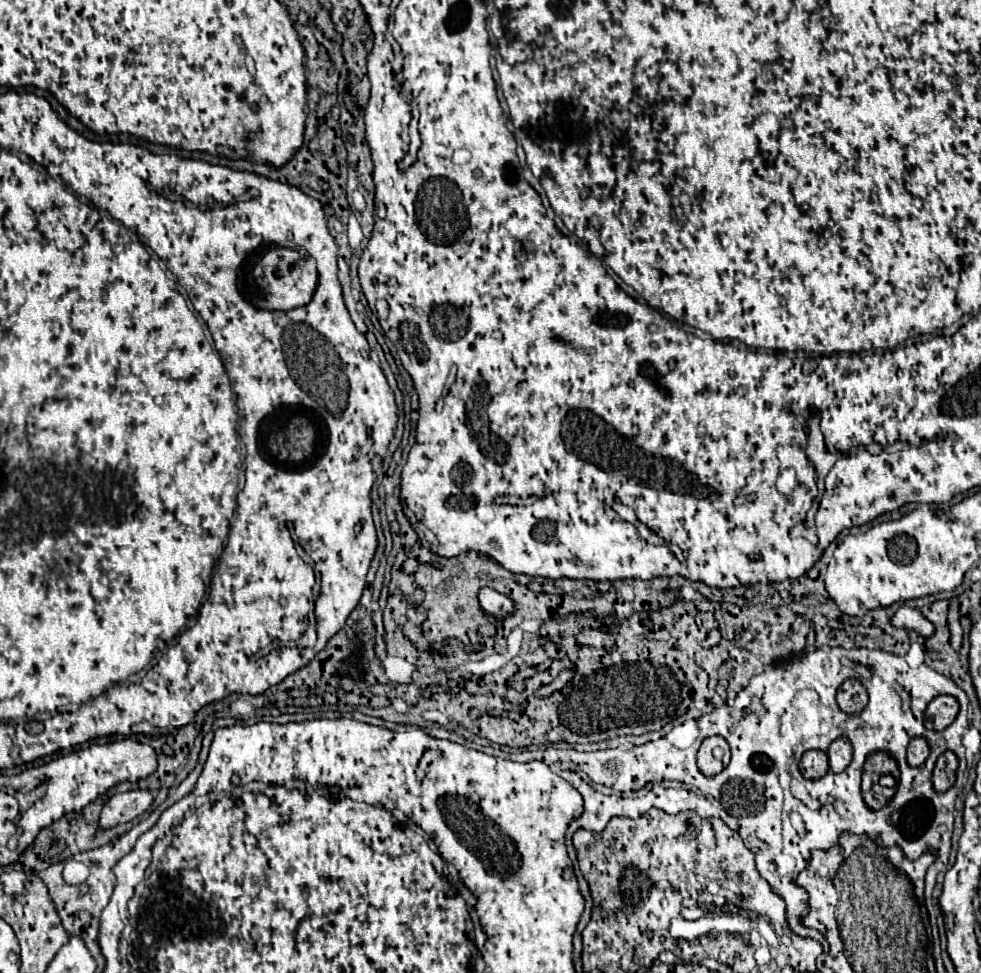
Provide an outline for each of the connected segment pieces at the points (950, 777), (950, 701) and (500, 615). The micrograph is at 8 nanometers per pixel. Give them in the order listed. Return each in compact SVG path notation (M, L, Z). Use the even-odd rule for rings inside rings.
M943 752L933 770L933 788L937 792L947 792L955 784L957 772L957 756L953 752Z
M937 696L935 700L929 702L925 710L923 726L927 726L927 730L941 732L955 720L957 712L959 712L959 702L953 696Z
M481 588L477 598L479 598L479 608L487 616L493 616L495 620L505 620L505 618L513 616L517 610L515 602L507 594L501 594L493 588Z

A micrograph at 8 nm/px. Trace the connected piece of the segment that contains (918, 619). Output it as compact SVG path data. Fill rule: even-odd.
M901 606L895 616L893 616L893 626L897 628L905 628L905 630L913 630L917 632L921 638L931 638L935 634L935 626L933 622L923 616L921 610L917 608L909 608L909 606Z

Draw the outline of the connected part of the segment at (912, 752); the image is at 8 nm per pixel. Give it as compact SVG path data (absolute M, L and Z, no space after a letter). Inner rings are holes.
M913 738L907 746L907 764L909 766L921 766L929 756L929 746L925 738Z

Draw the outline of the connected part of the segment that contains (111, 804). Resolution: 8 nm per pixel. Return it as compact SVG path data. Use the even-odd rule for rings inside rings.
M129 790L123 794L111 796L99 816L99 828L109 830L117 824L131 822L139 814L143 814L153 802L153 796L145 790Z

